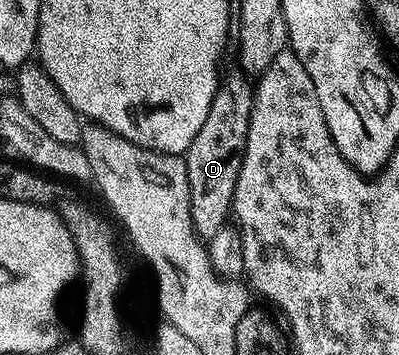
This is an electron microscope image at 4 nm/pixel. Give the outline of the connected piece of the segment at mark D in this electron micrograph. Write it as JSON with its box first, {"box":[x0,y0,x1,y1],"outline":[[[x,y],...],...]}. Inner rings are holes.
{"box":[184,74,255,241],"outline":[[[245,74],[230,75],[221,80],[218,91],[214,94],[212,105],[208,109],[208,117],[204,117],[204,125],[200,125],[200,133],[192,137],[187,151],[184,152],[189,181],[189,212],[192,213],[194,231],[199,238],[208,241],[216,235],[217,230],[227,224],[233,208],[236,177],[242,164],[244,145],[248,141],[248,121],[252,117],[255,88]]]}

